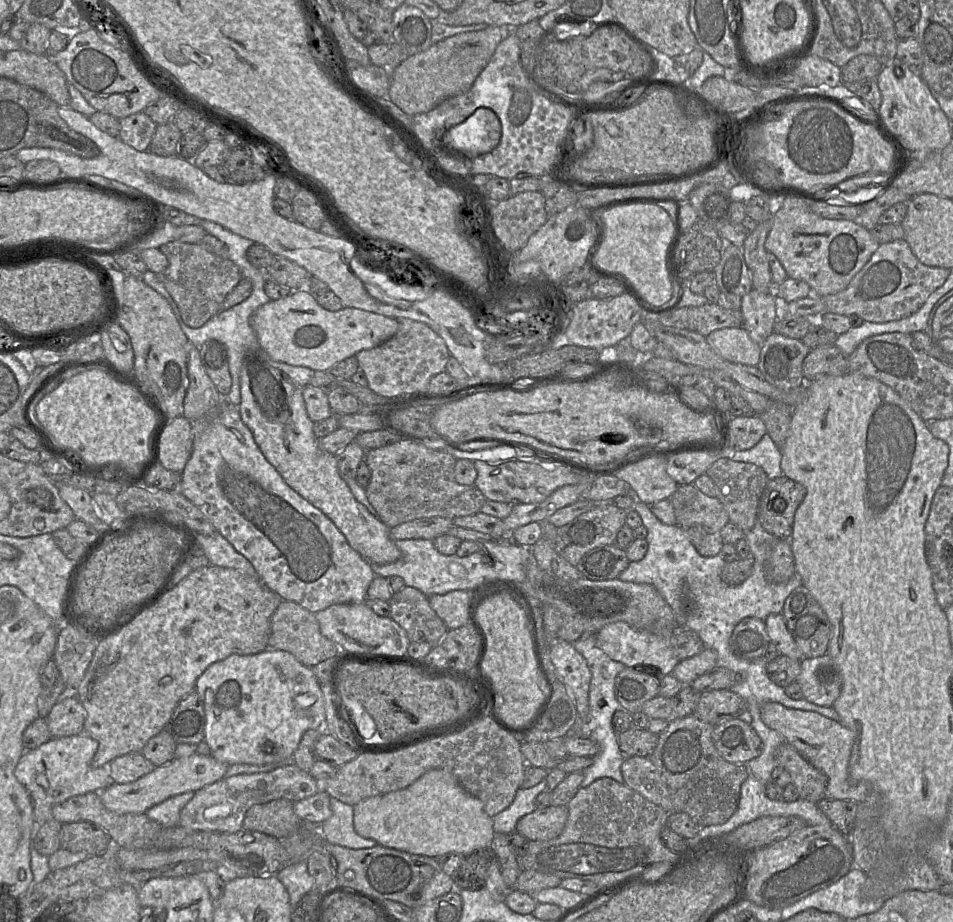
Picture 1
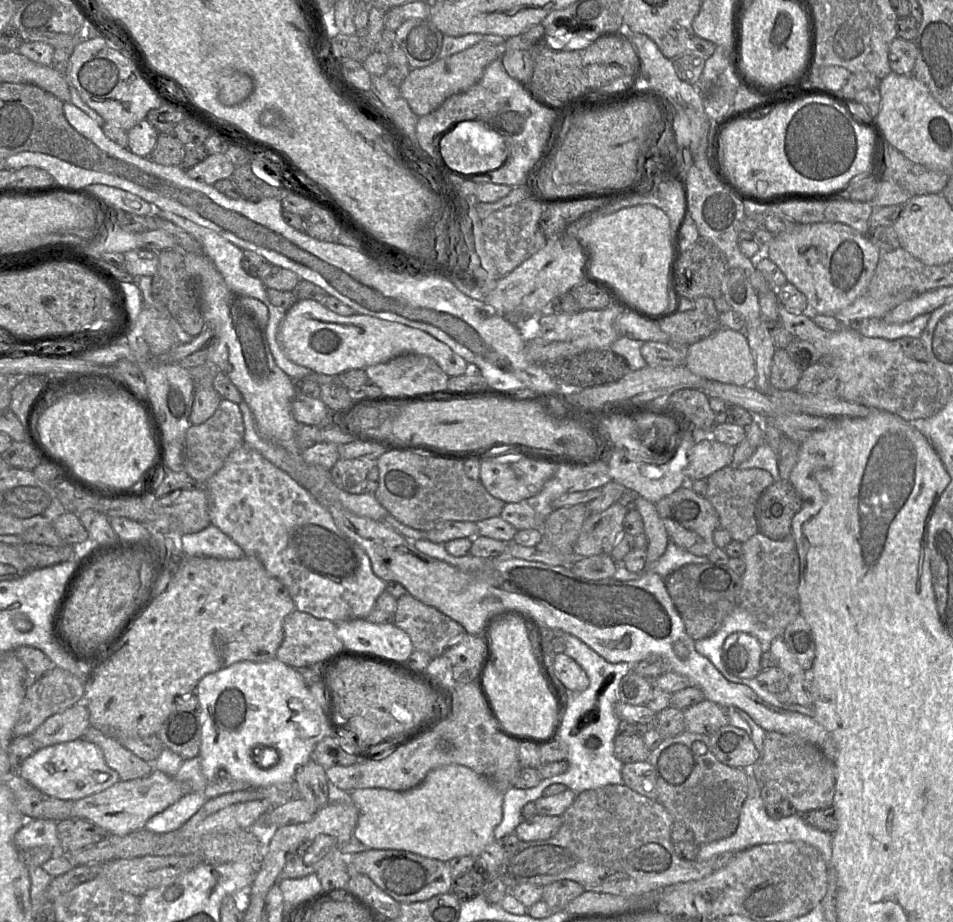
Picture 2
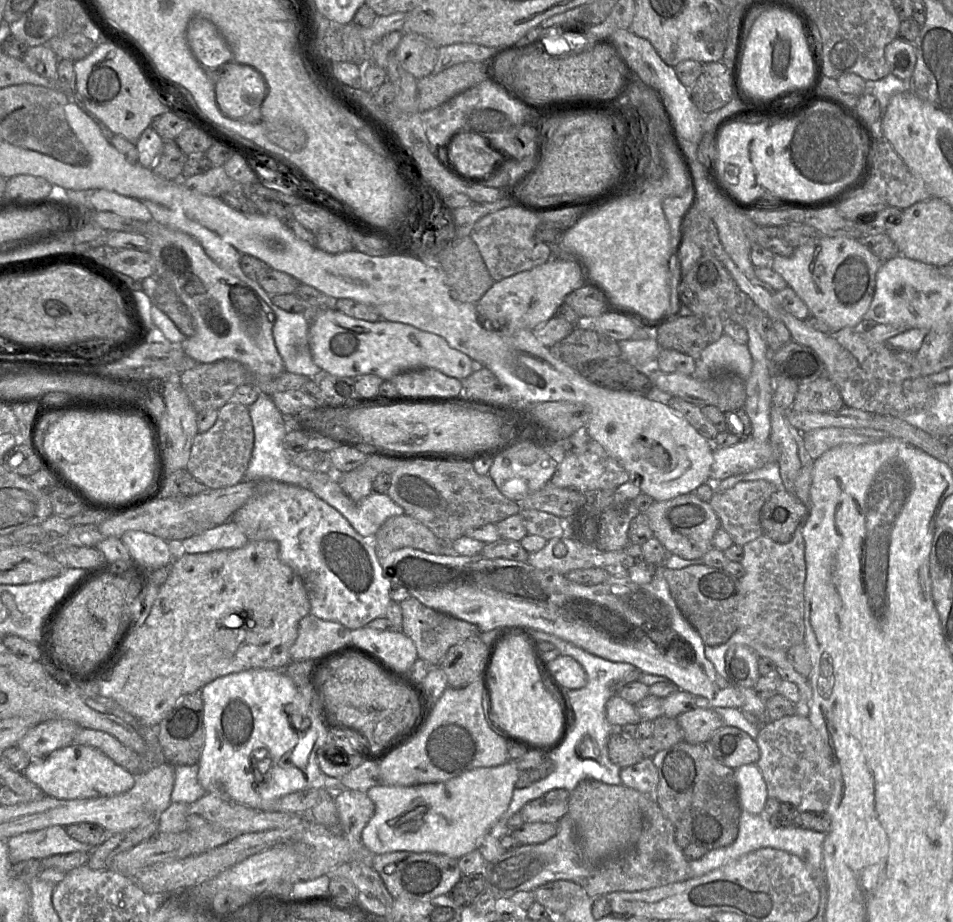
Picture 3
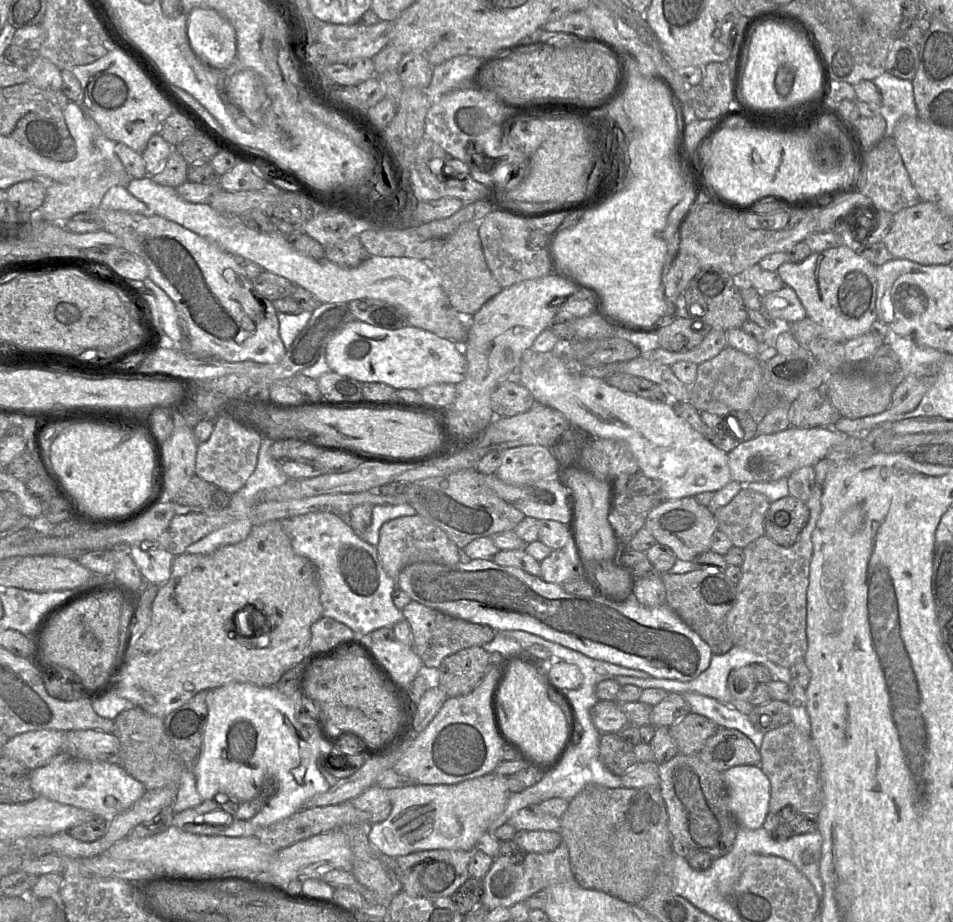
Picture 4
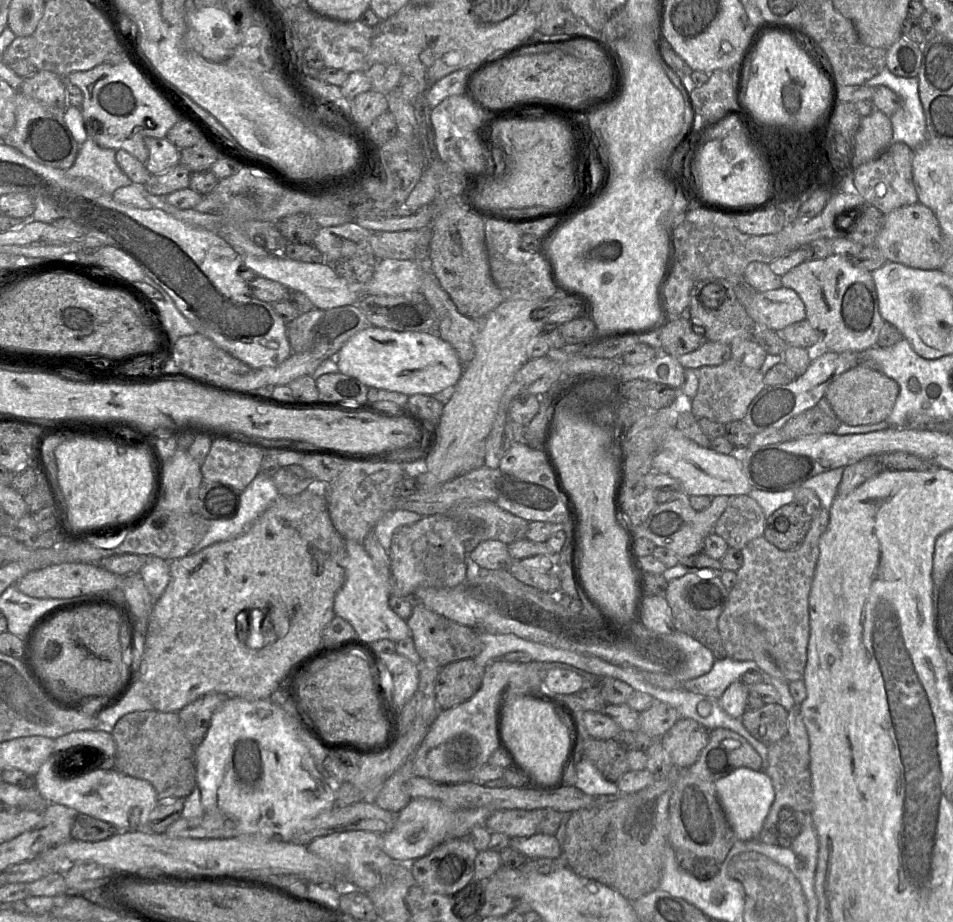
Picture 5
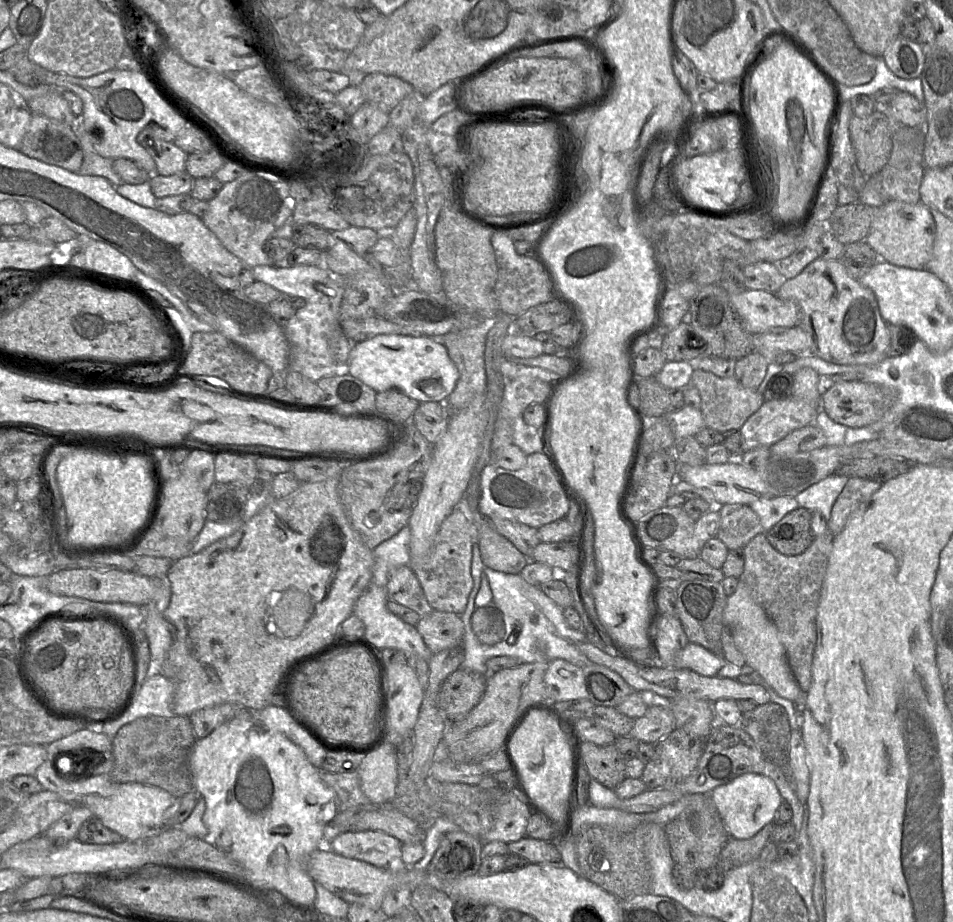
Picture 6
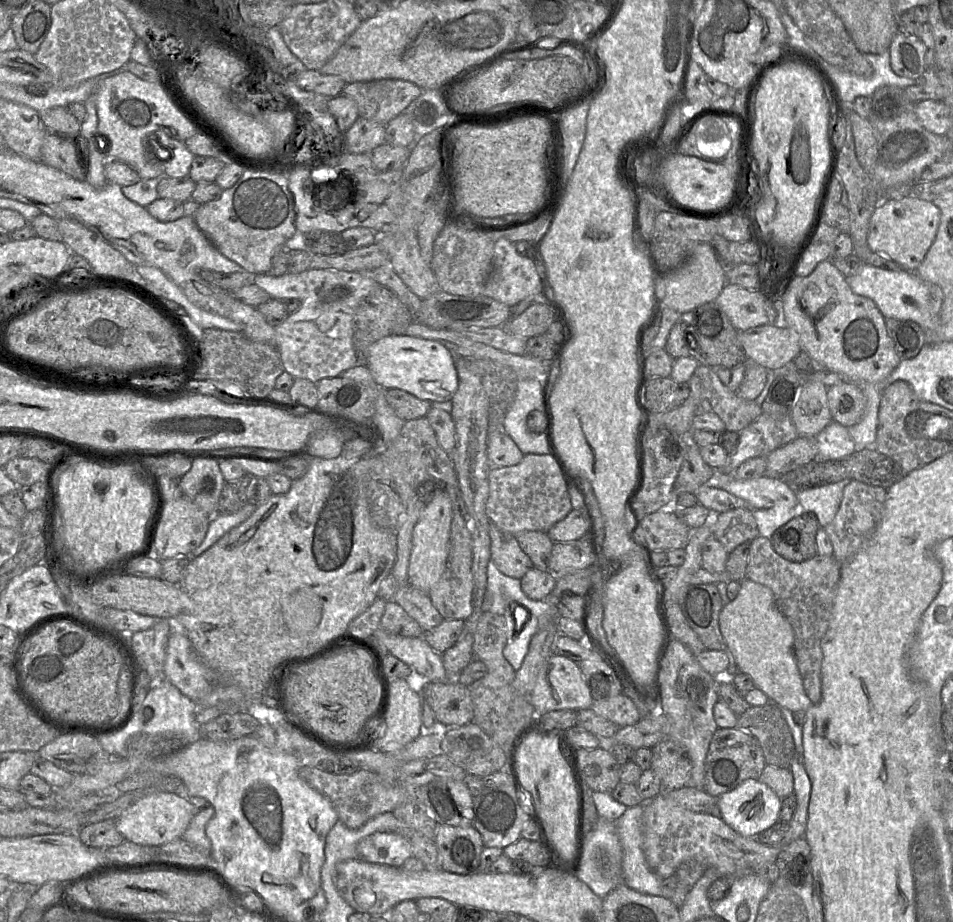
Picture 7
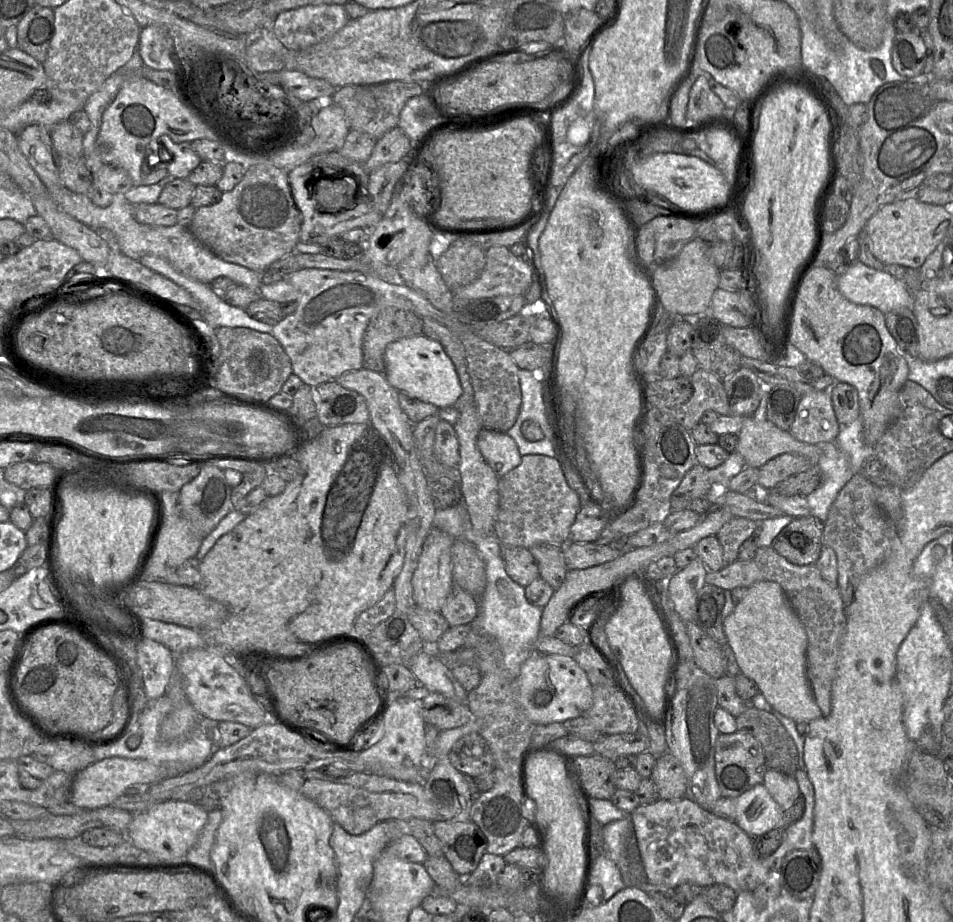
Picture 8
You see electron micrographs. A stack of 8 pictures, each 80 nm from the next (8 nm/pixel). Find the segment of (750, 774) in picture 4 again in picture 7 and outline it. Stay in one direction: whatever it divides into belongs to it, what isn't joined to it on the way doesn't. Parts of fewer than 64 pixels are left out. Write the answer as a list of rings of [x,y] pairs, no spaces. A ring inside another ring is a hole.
[[[747,779],[732,791],[718,797],[721,819],[745,837],[756,838],[779,821],[782,799],[760,779]]]

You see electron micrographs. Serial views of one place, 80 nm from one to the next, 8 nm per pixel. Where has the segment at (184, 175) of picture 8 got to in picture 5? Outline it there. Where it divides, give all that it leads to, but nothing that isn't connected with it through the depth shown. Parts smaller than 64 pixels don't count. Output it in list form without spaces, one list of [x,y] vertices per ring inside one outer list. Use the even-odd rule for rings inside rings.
[[[145,138],[148,160],[145,163],[150,175],[167,172],[180,162],[180,150],[166,138]]]

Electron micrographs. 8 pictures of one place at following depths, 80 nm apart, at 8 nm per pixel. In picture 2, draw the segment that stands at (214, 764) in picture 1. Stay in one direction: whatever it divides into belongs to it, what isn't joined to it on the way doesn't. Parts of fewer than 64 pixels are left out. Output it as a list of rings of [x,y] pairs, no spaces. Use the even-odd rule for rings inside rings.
[[[154,769],[149,775],[134,780],[122,781],[106,790],[73,800],[72,817],[89,820],[110,835],[127,835],[145,828],[149,819],[165,810],[186,795],[183,786],[172,776]]]

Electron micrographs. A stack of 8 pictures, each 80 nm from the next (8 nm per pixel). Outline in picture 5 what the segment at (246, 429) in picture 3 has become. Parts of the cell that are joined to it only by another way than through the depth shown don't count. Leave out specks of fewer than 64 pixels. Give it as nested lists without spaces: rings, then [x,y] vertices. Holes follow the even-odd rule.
[[[212,440],[205,460],[200,466],[204,481],[220,482],[243,491],[260,471],[264,452],[256,447]]]

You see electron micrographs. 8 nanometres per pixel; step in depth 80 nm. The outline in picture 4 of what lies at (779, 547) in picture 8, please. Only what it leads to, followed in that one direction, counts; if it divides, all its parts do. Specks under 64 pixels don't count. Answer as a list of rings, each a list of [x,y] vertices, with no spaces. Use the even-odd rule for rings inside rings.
[[[790,494],[769,504],[764,517],[765,536],[783,547],[794,545],[807,524],[809,509]]]

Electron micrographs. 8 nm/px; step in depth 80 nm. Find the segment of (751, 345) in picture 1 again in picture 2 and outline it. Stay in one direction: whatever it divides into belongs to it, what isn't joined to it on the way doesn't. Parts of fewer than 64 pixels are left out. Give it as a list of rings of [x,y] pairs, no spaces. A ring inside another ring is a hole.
[[[720,327],[705,339],[688,346],[684,350],[684,356],[685,366],[701,378],[737,386],[754,385],[756,367],[744,332]]]

